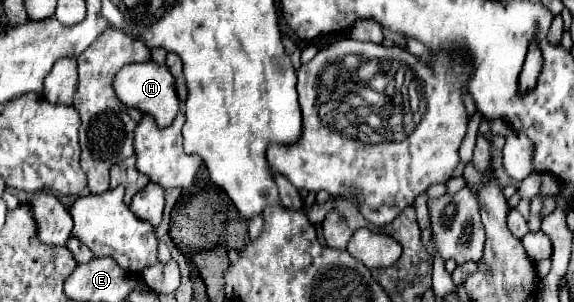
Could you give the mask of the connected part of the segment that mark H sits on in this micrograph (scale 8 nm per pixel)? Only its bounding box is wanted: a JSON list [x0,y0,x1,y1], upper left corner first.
[114,60,180,126]

